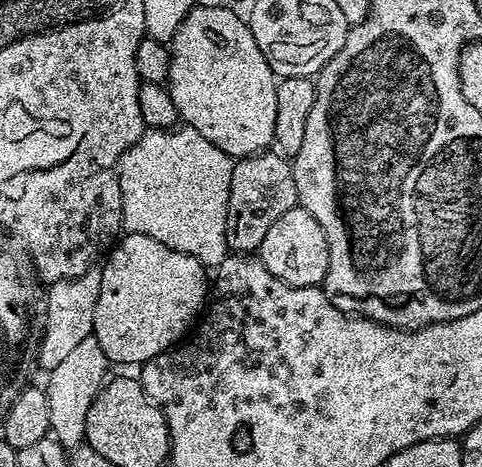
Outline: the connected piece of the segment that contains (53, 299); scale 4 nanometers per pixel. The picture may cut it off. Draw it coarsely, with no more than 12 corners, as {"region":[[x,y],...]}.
{"region":[[101,268],[52,283],[38,365],[55,368],[94,333]]}

